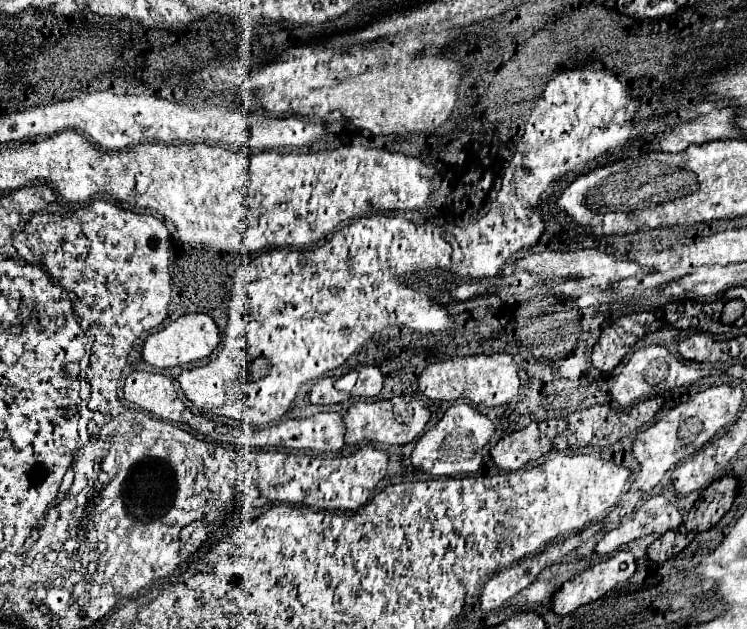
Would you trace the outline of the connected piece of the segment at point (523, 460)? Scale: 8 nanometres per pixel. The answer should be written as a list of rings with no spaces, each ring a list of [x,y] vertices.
[[[530,423],[528,427],[502,437],[490,449],[492,461],[496,463],[496,467],[512,471],[512,469],[522,469],[522,465],[540,459],[544,453],[548,453],[552,449],[554,439],[546,437],[542,441],[542,439],[538,439],[538,435],[540,435],[538,425]]]

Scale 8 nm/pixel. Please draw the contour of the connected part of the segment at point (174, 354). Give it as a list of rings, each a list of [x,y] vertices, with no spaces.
[[[202,313],[182,315],[176,321],[172,321],[168,327],[152,333],[146,339],[146,343],[142,347],[142,357],[148,365],[158,367],[158,369],[166,369],[166,367],[176,367],[176,365],[184,365],[190,361],[206,359],[216,349],[218,343],[220,343],[220,335],[218,335],[218,327],[212,317],[202,315]]]

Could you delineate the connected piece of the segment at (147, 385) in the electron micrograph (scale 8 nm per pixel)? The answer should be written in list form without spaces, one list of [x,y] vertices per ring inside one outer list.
[[[134,371],[126,377],[124,385],[124,397],[126,401],[170,421],[170,423],[182,423],[190,425],[194,431],[210,435],[216,427],[212,419],[206,419],[202,415],[194,415],[176,395],[174,387],[168,377],[162,373],[146,373],[146,371]]]

